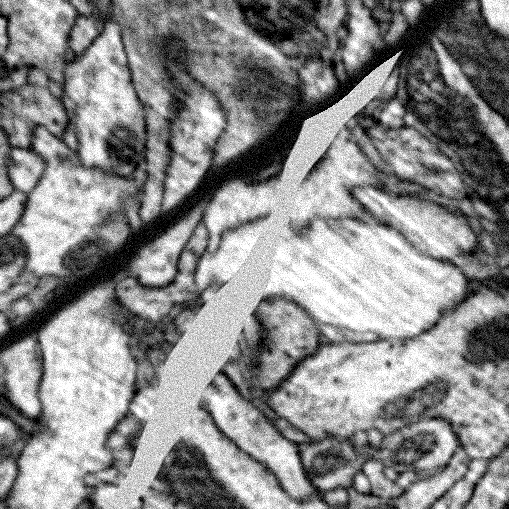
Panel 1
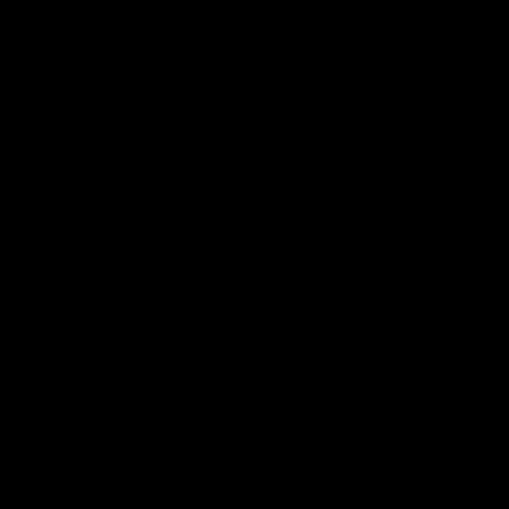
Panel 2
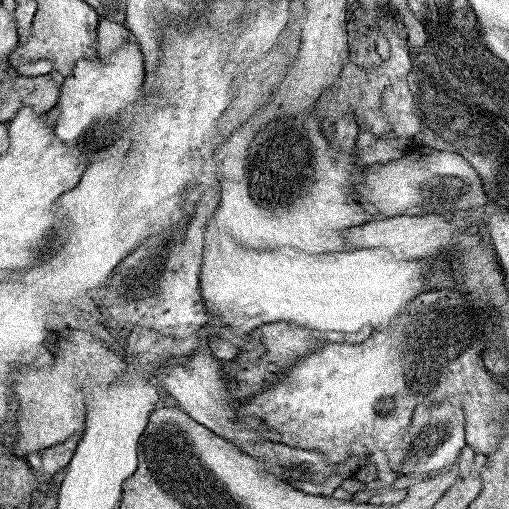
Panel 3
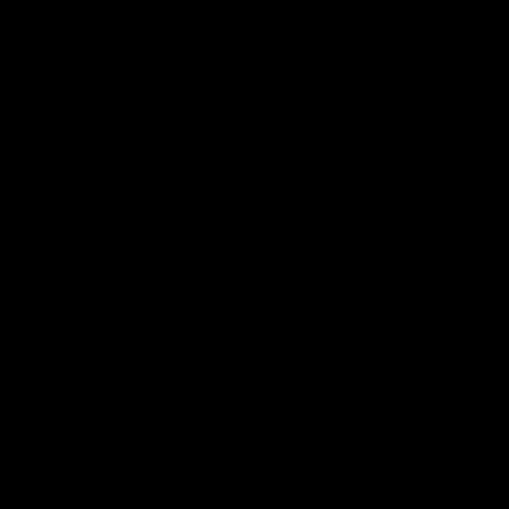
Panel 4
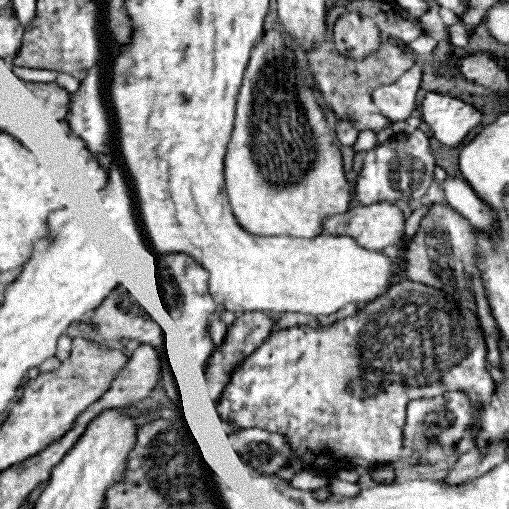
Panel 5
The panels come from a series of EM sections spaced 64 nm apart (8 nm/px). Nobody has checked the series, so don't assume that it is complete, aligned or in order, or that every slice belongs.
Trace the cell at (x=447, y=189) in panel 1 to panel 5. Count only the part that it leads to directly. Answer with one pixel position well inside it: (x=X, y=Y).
(x=402, y=170)

